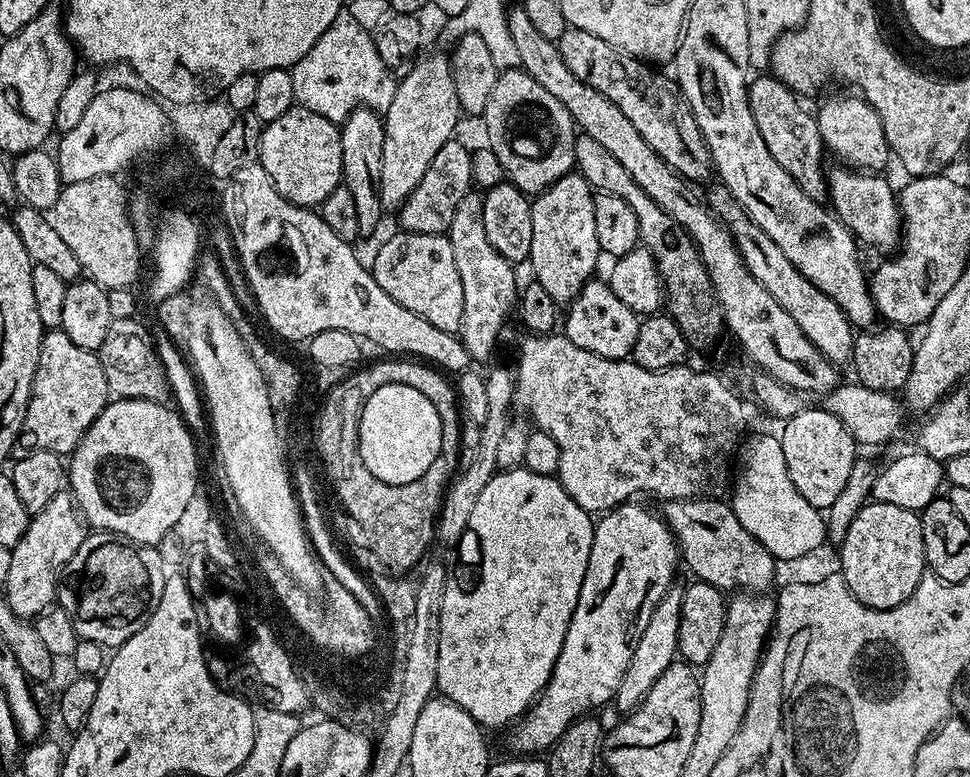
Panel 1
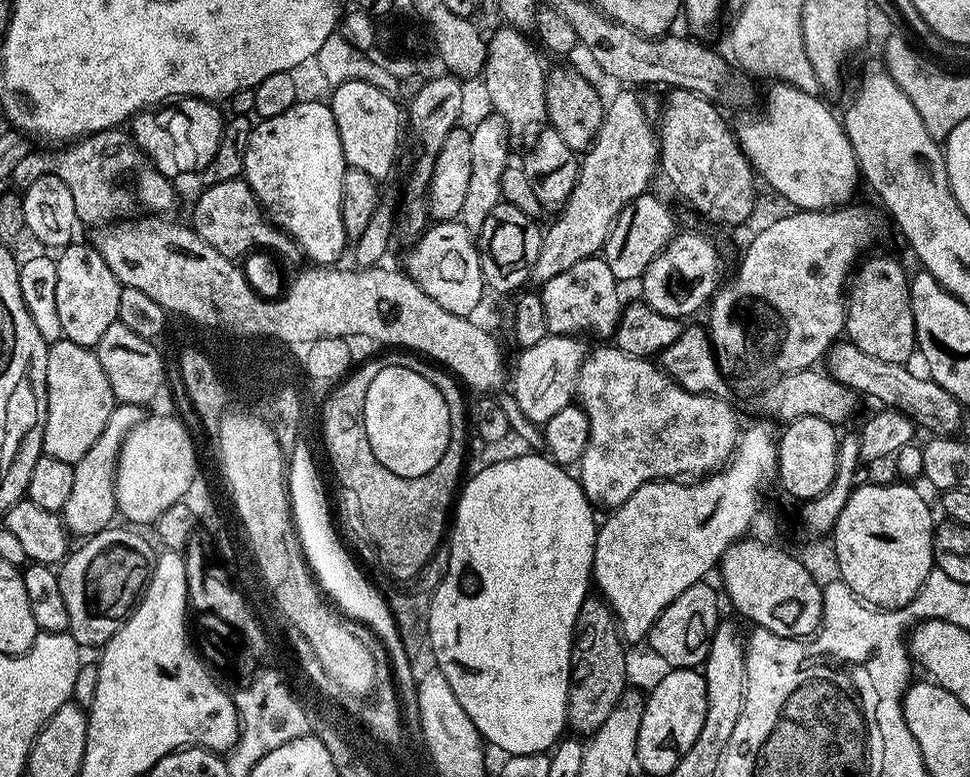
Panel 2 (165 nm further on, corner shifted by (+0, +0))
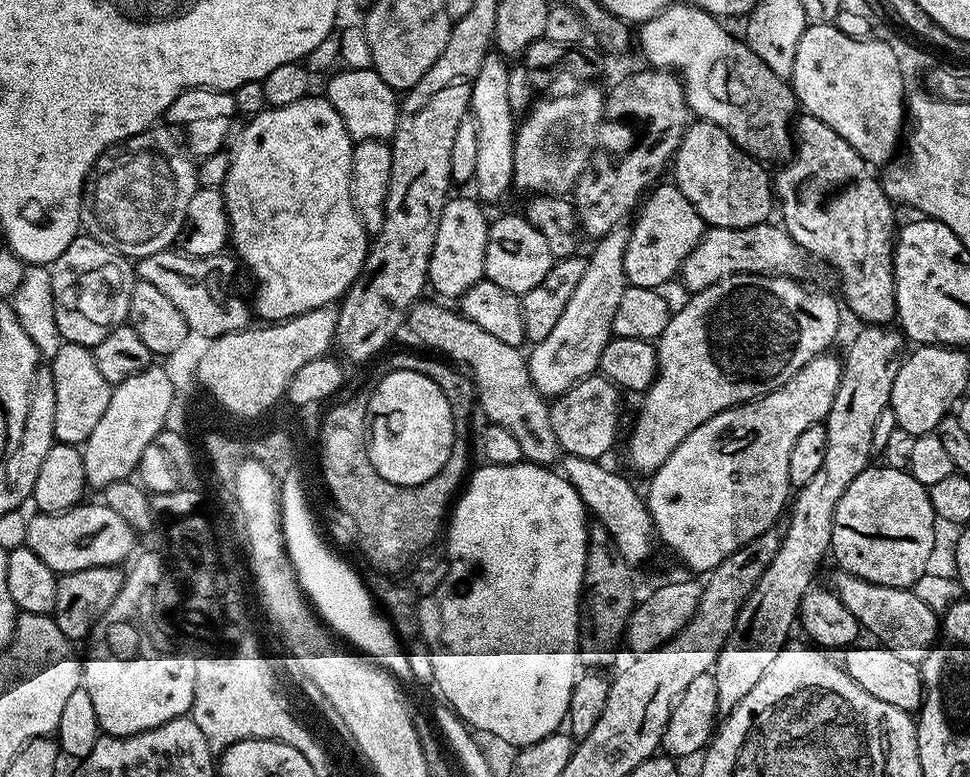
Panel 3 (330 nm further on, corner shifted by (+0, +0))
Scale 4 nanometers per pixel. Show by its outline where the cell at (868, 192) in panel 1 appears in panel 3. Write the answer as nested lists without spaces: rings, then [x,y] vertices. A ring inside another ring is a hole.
[[[669,3],[654,18],[639,25],[640,52],[651,67],[662,68],[679,76],[684,84],[688,111],[693,117],[708,120],[726,130],[732,141],[757,161],[779,161],[789,155],[794,144],[792,135],[798,105],[791,83],[776,74],[739,35],[731,36],[720,24],[723,23],[717,17],[711,16],[705,8],[697,8],[695,3]]]

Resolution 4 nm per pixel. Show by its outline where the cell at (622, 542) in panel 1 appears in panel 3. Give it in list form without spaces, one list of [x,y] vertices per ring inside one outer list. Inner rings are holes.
[[[832,354],[818,355],[806,362],[790,382],[756,400],[714,414],[714,418],[702,422],[698,430],[690,433],[649,479],[652,481],[646,499],[659,543],[661,540],[686,567],[707,574],[730,558],[734,550],[773,527],[790,500],[790,450],[794,450],[794,442],[798,442],[802,430],[810,430],[810,426],[827,420],[840,385],[841,367],[841,361]]]

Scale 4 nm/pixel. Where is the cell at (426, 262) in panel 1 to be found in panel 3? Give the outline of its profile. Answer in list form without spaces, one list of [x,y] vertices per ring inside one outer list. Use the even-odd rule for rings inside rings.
[[[460,196],[449,199],[438,222],[438,234],[434,238],[434,250],[430,254],[428,284],[440,296],[459,298],[478,281],[485,279],[486,242],[488,241],[489,217],[484,217],[481,205],[475,199]]]

